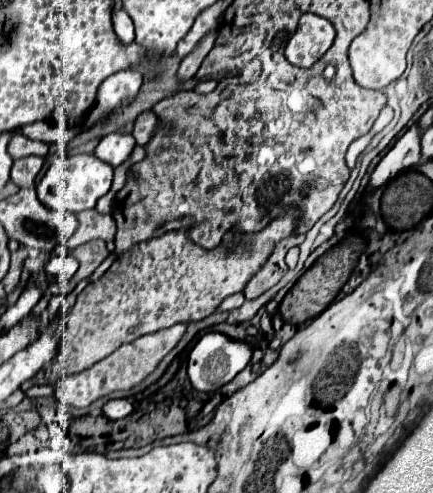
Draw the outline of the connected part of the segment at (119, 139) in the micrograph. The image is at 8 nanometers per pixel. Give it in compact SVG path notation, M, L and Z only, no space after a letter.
M111 132L101 138L101 142L95 148L95 156L101 158L103 162L109 162L111 166L119 166L129 158L133 152L135 138L131 134L121 134L121 132Z

